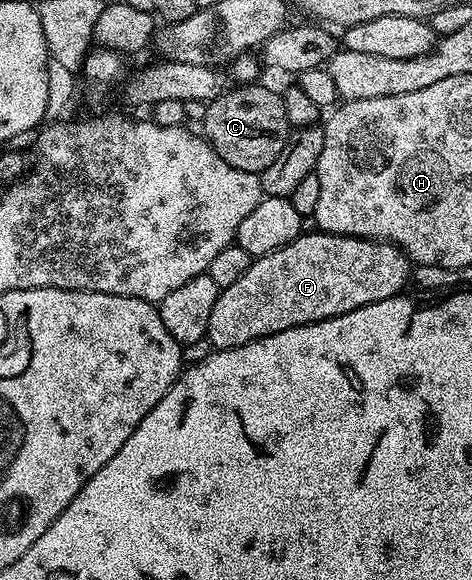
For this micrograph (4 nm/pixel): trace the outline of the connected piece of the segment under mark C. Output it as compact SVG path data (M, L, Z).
M237 84L226 89L224 94L204 107L203 129L205 141L216 154L227 160L227 164L231 164L231 168L239 168L258 176L269 167L271 160L275 160L275 156L279 156L291 133L282 95L261 85Z

